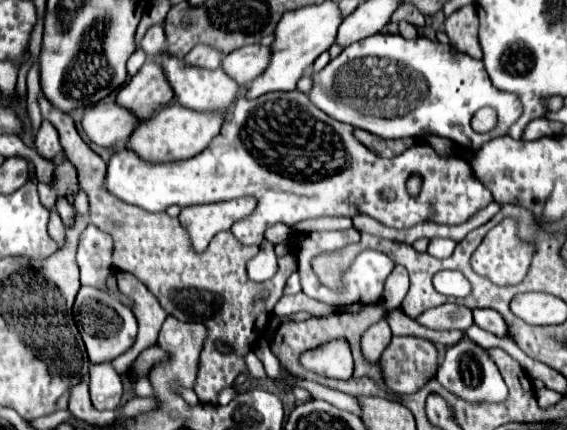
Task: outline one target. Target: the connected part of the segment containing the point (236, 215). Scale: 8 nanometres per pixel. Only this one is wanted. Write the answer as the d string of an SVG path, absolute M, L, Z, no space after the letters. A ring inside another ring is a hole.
M236 198L228 202L182 208L178 220L182 228L190 234L194 252L204 252L204 248L214 238L214 234L222 230L230 230L236 220L252 214L254 208L256 208L256 200Z

